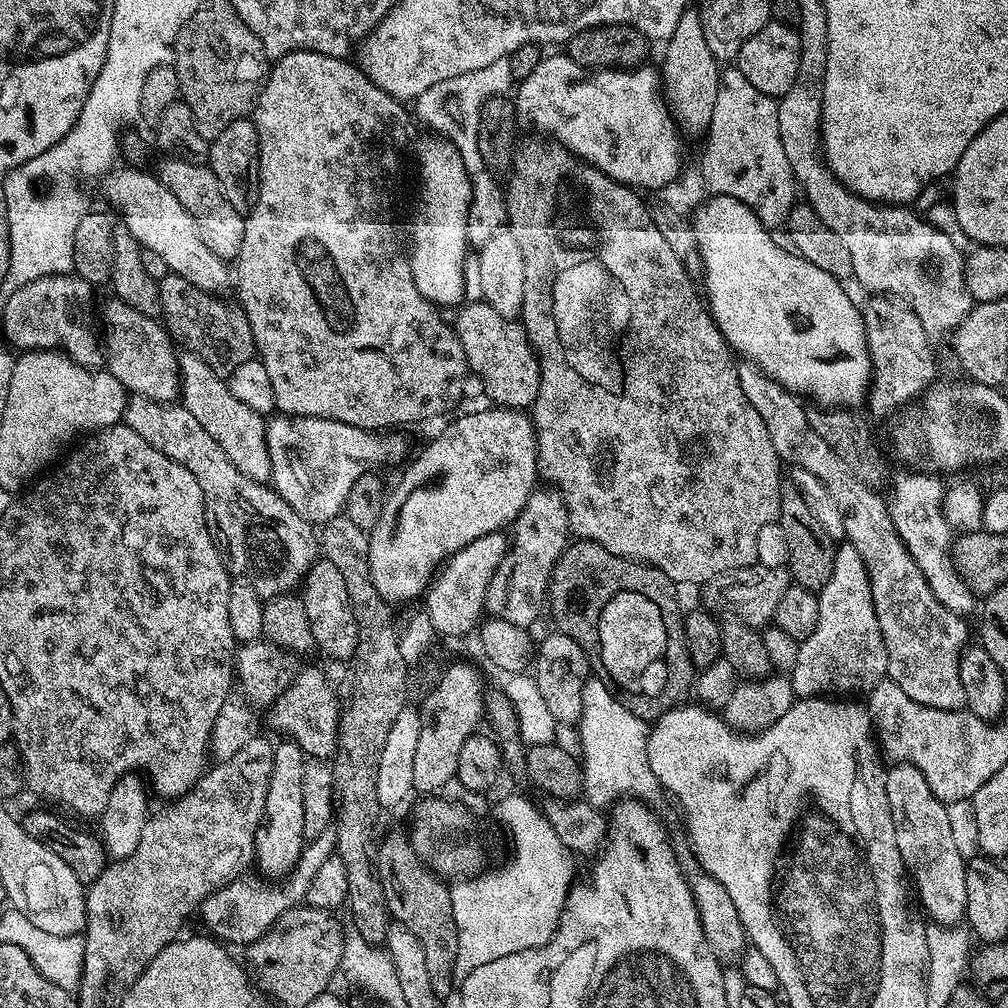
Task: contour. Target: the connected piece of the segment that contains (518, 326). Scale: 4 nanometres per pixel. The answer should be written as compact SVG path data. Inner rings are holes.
M483 302L465 303L460 310L454 319L456 337L462 342L471 375L480 379L485 394L492 399L489 401L502 408L531 409L538 398L540 363L523 323L498 314L494 306Z

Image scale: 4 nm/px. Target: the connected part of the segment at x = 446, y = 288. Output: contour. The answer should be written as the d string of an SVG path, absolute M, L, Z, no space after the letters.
M434 138L436 140L424 140L420 144L420 160L424 165L420 168L420 176L424 179L424 185L420 188L420 197L416 200L416 213L412 216L412 252L410 248L410 259L412 261L412 273L414 274L414 284L418 290L431 303L437 306L444 304L459 305L464 300L463 288L463 264L466 251L469 249L468 235L466 234L466 218L468 217L468 207L472 197L472 176L464 168L462 158L459 156L455 146L444 138Z

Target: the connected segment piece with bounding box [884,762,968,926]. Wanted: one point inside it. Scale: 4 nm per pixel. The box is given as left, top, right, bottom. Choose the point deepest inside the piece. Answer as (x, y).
(927, 843)

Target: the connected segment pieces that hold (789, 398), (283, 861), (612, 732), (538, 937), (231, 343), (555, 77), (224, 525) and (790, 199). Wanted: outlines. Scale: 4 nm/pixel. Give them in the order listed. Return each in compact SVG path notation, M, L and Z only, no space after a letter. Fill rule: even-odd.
M741 363L739 369L742 392L754 410L762 414L762 422L766 422L766 430L781 461L792 459L795 467L816 474L838 504L846 537L863 558L868 580L872 583L872 601L888 655L887 679L897 683L914 702L922 706L948 711L963 709L960 656L969 643L969 621L934 598L928 579L922 574L915 558L908 553L904 539L896 532L885 499L881 499L847 464L849 461L839 456L818 435L818 430L810 426L805 405L800 405L801 401L793 393L751 363Z
M287 738L281 739L281 744L277 743L273 749L274 762L272 763L272 769L270 770L270 782L268 783L268 793L266 794L266 806L264 807L264 823L260 825L259 832L256 833L256 855L254 857L255 863L260 864L259 871L268 878L284 878L284 875L289 871L290 873L295 869L296 864L300 860L300 855L304 849L306 843L306 837L304 834L304 823L302 822L302 785L306 779L306 762L309 757L305 756L303 750L297 746L295 740L289 740Z
M585 679L584 689L580 692L578 727L580 740L585 744L582 755L583 799L595 801L597 792L607 802L635 798L644 801L645 805L656 806L660 799L665 799L666 793L650 768L649 725L628 704L624 705L602 681L592 679Z
M504 796L496 804L496 816L512 831L513 860L502 868L457 879L451 885L454 922L458 930L455 979L460 982L468 977L470 970L478 970L478 966L486 966L486 962L506 958L506 954L541 948L546 944L560 925L568 901L568 892L574 883L573 853L569 852L566 846L562 846L562 838L554 834L550 822L539 807L535 808L524 796Z
M169 274L159 280L162 323L181 349L193 352L216 376L229 377L238 366L256 356L254 334L239 303L227 304L219 295L200 290L186 278Z
M567 54L561 56L545 55L538 62L538 66L534 66L534 74L530 74L530 78L519 81L518 87L514 92L514 103L516 106L516 115L521 121L524 120L528 124L533 124L535 131L540 134L547 134L551 139L558 141L564 148L568 148L587 164L593 164L599 172L607 174L609 180L615 180L617 184L626 184L633 190L641 190L640 188L653 188L659 190L668 183L672 183L680 176L684 164L684 148L680 145L682 133L675 120L672 119L672 113L666 103L666 97L662 91L662 76L659 71L656 72L649 66L641 66L638 68L630 68L627 70L589 70L582 65L575 64Z
M132 396L124 408L123 423L132 428L134 434L146 438L146 442L153 444L159 452L186 466L186 470L190 470L190 474L198 478L198 486L202 486L204 509L208 515L208 527L215 530L214 536L222 549L227 567L237 577L254 586L257 596L267 601L278 595L291 593L303 585L318 559L318 536L313 525L302 519L268 484L259 484L246 478L246 474L242 474L242 470L238 470L234 462L226 458L222 446L218 446L218 442L214 442L214 438L210 438L210 434L202 430L198 418L194 418L194 414L190 414L183 403L163 404L145 396Z
M739 69L730 70L720 75L717 101L714 102L711 125L706 133L712 140L712 146L704 146L701 151L700 167L706 171L714 195L732 197L750 206L754 209L756 217L770 230L774 230L776 226L781 227L787 221L796 202L794 196L798 194L798 185L793 171L790 170L781 134L778 133L778 102L751 85Z

